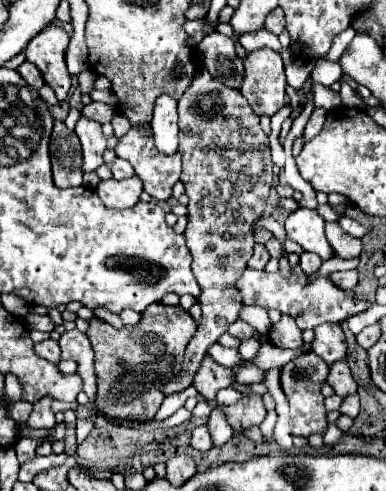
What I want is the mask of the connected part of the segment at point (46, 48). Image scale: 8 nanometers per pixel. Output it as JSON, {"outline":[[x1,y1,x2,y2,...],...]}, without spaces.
{"outline":[[47,25,25,47,27,61,37,65,37,69,43,73,45,83,53,87,59,101,67,97,71,87,71,75,65,65,67,45,69,45,67,31,57,25]]}

